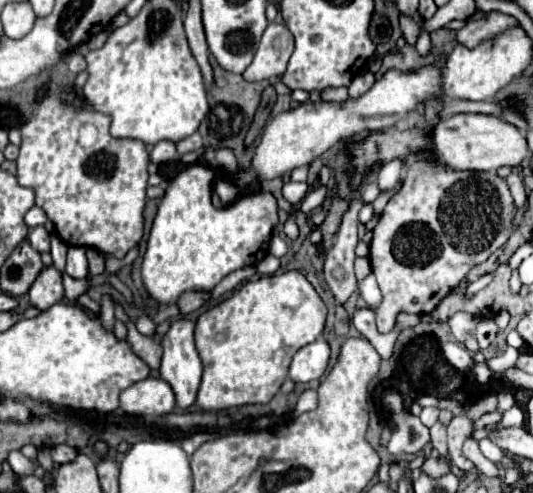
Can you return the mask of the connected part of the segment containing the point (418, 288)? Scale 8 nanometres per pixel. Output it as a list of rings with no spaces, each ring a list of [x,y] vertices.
[[[420,161],[408,163],[400,191],[392,195],[378,219],[378,225],[372,231],[374,237],[370,243],[368,259],[384,297],[382,305],[376,309],[378,331],[388,333],[400,313],[430,313],[466,277],[466,273],[474,265],[486,261],[496,249],[500,249],[508,241],[512,233],[514,213],[516,207],[510,189],[506,181],[494,171],[480,173],[478,183],[478,173],[474,171],[446,171],[434,165],[424,165]]]

